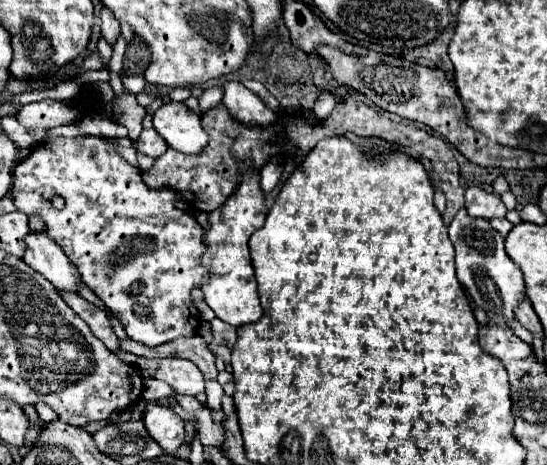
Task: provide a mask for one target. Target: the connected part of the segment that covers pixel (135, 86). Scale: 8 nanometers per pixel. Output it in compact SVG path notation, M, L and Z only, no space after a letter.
M126 76L126 78L122 78L122 82L124 82L124 88L126 88L126 90L130 90L132 94L142 92L142 90L144 90L144 86L146 86L144 76Z

